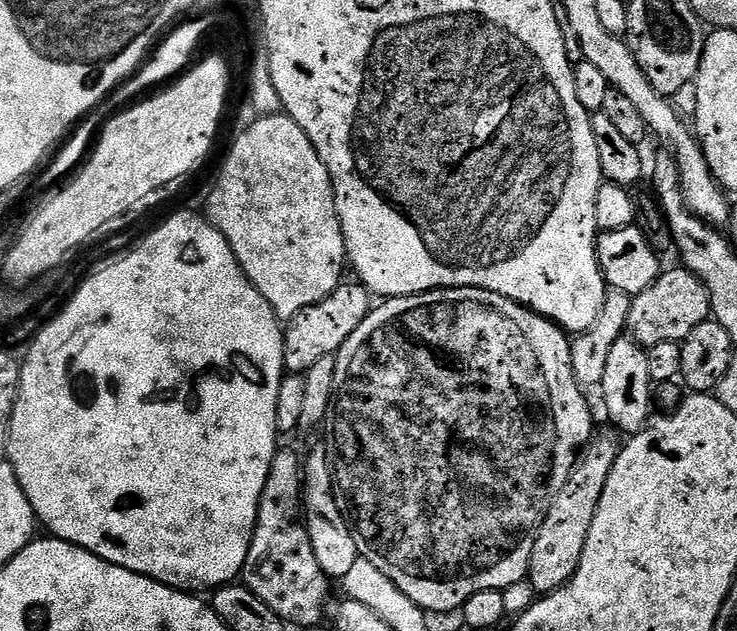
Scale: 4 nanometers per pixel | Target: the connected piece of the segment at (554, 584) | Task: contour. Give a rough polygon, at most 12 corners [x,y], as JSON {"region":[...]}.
{"region":[[597,427],[536,532],[526,580],[578,570],[622,436]]}

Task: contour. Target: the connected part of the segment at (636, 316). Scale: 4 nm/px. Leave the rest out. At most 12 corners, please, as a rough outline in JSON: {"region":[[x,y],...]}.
{"region":[[683,266],[632,297],[627,331],[646,350],[680,344],[712,307]]}

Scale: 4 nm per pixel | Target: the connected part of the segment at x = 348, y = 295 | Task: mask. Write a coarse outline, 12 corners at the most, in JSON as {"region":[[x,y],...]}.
{"region":[[359,282],[298,310],[284,367],[306,374],[362,326],[374,297]]}

